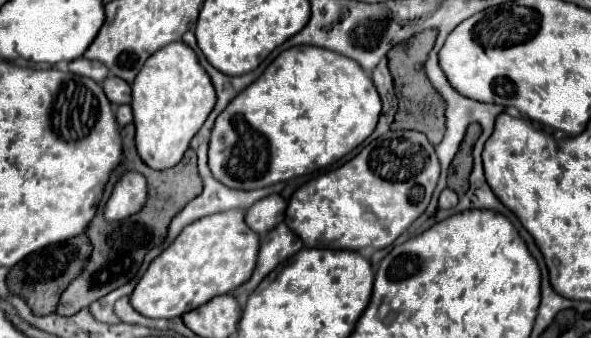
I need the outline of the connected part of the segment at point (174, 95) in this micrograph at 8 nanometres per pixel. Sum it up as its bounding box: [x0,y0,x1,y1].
[131,41,215,169]

